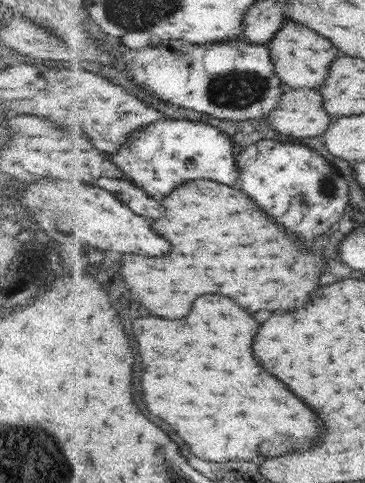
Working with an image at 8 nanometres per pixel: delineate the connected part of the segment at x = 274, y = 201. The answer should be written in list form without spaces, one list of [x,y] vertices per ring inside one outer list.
[[[263,140],[259,144],[249,145],[239,150],[238,166],[241,170],[239,187],[245,190],[277,224],[283,224],[287,230],[295,232],[307,246],[313,246],[323,232],[331,228],[341,216],[347,206],[347,182],[343,176],[337,174],[335,166],[329,162],[319,151],[312,149],[307,144],[296,142],[273,142]]]

